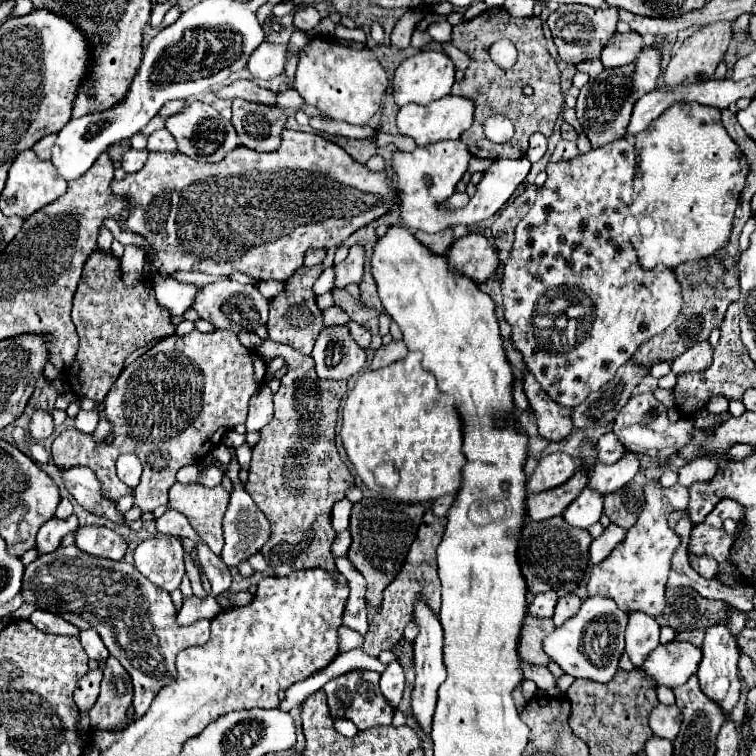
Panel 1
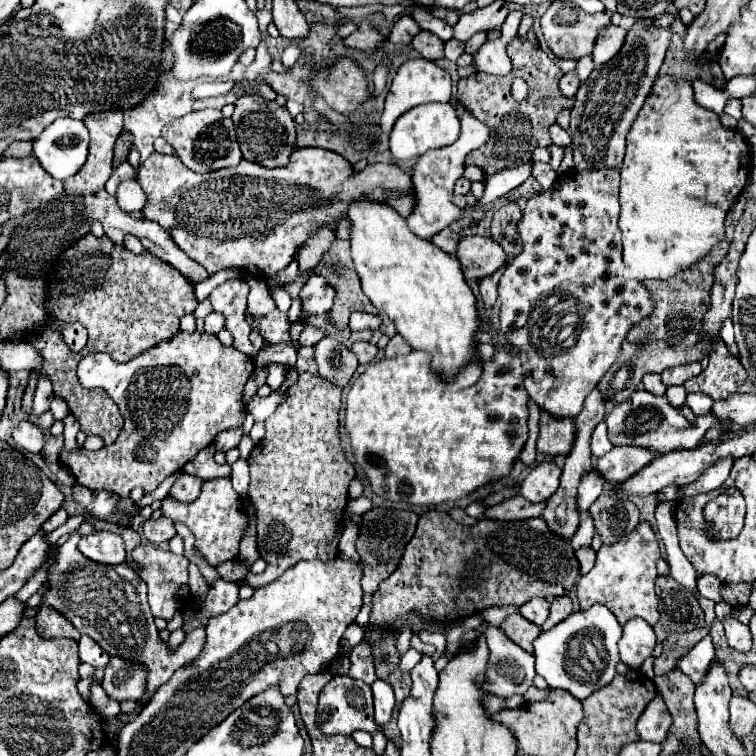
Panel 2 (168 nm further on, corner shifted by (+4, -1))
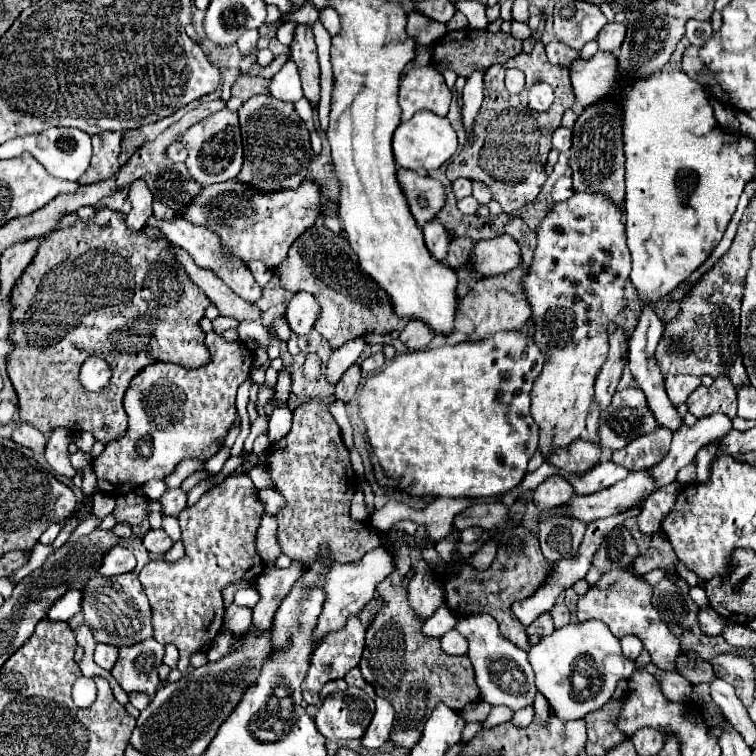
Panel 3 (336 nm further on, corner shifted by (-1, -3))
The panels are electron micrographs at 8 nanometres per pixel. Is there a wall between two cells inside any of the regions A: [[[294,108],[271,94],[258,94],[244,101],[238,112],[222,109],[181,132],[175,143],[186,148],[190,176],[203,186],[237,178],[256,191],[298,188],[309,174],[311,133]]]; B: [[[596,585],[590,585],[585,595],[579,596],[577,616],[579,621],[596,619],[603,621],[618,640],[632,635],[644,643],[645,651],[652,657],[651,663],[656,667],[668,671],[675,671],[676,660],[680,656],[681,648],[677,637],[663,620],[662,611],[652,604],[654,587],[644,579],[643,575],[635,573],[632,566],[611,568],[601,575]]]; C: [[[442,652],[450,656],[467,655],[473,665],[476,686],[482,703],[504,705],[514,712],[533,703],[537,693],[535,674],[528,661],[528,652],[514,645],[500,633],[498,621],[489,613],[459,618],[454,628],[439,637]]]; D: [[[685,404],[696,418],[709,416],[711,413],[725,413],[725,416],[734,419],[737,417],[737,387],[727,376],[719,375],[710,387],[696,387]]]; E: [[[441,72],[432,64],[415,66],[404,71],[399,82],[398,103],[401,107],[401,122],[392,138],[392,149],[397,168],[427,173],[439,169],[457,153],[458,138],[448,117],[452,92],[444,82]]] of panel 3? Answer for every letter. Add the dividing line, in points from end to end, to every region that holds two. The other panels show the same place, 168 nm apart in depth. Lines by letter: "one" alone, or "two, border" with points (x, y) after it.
A: two, border (237, 112), (242, 144), (242, 164), (237, 177)
B: one
C: two, border (453, 629), (467, 640), (467, 654)
D: one
E: two, border (445, 116), (424, 108), (417, 111), (408, 120), (401, 122)

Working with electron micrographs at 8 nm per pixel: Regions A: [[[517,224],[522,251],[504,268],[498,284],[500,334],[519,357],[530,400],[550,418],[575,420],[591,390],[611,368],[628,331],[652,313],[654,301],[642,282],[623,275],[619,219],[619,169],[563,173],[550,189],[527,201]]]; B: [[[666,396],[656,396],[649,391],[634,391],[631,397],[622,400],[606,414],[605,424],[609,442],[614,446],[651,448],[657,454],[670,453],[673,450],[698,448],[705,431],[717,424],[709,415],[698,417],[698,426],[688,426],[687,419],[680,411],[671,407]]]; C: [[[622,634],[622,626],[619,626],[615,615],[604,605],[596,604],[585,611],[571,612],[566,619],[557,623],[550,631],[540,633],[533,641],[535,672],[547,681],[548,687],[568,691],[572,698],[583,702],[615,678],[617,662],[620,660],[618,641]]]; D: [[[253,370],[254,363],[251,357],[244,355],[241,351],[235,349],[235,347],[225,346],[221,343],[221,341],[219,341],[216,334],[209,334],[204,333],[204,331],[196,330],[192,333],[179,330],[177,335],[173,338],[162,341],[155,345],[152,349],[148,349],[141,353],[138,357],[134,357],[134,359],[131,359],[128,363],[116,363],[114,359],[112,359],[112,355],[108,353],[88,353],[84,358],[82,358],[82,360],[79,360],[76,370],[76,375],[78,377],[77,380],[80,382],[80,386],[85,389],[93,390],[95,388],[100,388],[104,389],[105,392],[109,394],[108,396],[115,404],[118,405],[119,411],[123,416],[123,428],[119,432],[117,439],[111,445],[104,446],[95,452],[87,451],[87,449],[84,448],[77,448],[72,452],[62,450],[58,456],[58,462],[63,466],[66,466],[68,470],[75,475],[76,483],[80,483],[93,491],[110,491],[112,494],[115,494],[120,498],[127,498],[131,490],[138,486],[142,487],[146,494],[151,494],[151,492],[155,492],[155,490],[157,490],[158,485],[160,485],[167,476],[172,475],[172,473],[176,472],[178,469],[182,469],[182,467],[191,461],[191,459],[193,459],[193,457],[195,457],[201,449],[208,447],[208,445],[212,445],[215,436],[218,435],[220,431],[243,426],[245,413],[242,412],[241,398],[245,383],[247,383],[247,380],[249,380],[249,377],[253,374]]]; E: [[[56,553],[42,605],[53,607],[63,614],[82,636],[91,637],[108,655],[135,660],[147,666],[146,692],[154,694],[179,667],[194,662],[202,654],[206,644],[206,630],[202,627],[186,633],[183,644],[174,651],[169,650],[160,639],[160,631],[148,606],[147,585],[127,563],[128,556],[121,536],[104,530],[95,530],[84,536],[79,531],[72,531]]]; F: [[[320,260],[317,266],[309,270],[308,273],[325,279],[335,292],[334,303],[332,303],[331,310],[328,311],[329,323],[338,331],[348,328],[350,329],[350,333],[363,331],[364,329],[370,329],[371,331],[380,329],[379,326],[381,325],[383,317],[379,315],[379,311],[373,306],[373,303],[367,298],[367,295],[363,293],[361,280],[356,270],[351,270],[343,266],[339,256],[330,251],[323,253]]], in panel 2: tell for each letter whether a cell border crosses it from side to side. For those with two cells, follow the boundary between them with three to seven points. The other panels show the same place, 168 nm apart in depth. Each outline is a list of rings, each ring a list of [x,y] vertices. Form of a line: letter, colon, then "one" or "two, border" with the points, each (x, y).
A: one
B: one
C: one
D: one
E: two, border (81, 535), (77, 548), (92, 561), (100, 562), (104, 565), (126, 563)
F: two, border (378, 315), (358, 310), (350, 316), (347, 324), (348, 327)

